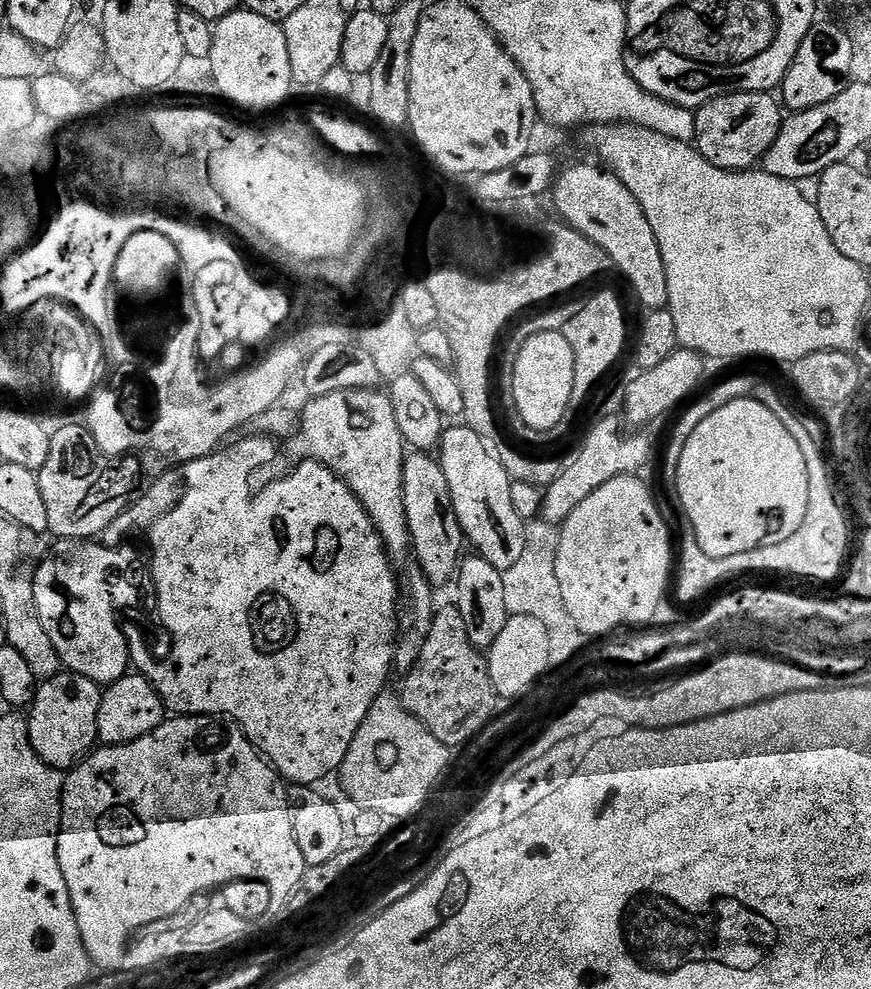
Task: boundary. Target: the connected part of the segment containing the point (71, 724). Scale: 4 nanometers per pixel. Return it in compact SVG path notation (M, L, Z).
M57 674L47 677L35 689L26 715L26 739L36 751L36 757L52 768L68 770L93 751L97 743L96 714L101 695L101 685L81 676Z

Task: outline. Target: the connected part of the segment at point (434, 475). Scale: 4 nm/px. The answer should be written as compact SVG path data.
M416 450L405 455L402 470L402 502L408 523L410 552L420 563L419 571L433 586L439 586L453 579L457 574L461 559L460 547L466 541L460 530L458 518L452 512L450 488L446 486L446 476L439 459L424 450Z

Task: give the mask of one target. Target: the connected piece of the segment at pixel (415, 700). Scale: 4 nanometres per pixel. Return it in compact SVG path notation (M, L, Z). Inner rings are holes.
M440 606L435 609L424 645L421 646L421 654L418 655L416 665L409 670L407 676L403 677L402 684L404 684L402 703L409 716L419 720L424 729L434 734L434 738L438 738L438 742L442 742L450 750L456 750L459 744L467 745L472 737L478 735L493 719L494 693L488 677L488 661L468 640L462 615L454 606L448 608Z

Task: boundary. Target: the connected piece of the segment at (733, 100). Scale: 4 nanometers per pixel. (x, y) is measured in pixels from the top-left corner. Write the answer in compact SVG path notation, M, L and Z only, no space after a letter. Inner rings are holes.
M729 92L727 96L714 98L695 109L694 147L706 158L706 162L719 168L721 172L755 169L780 133L780 112L782 113L782 108L777 97L767 92Z

